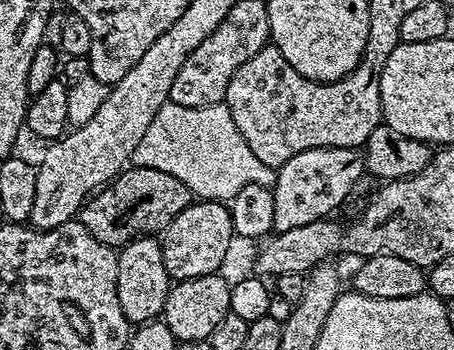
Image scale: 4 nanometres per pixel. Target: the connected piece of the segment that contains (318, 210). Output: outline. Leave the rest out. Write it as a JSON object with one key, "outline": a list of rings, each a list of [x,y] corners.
{"outline":[[[329,147],[310,149],[293,155],[284,165],[278,166],[273,181],[275,229],[289,231],[293,227],[305,227],[305,223],[321,221],[332,216],[334,209],[343,205],[343,200],[355,189],[355,184],[365,177],[365,157],[359,149]]]}

